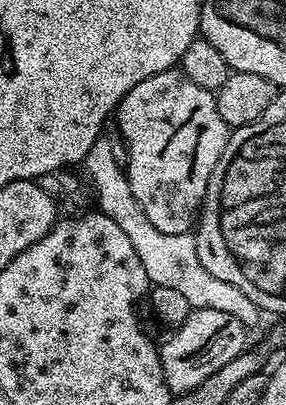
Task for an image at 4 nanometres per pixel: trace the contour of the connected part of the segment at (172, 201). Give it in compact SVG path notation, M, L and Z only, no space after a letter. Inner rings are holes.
M171 69L164 73L156 73L156 77L148 77L144 81L140 81L140 85L132 85L130 92L126 94L125 97L122 98L122 102L118 104L116 112L116 120L117 119L118 131L126 138L126 143L130 146L130 152L124 155L126 176L132 185L132 197L136 197L140 209L144 209L144 217L148 217L148 221L152 221L152 225L156 225L156 229L160 229L160 233L184 235L193 232L200 218L202 201L206 198L208 181L212 177L212 173L224 153L228 138L228 128L226 122L224 122L218 112L218 100L215 92L209 91L208 89L200 89L200 85L195 85L192 81L188 81L188 77L180 69Z

